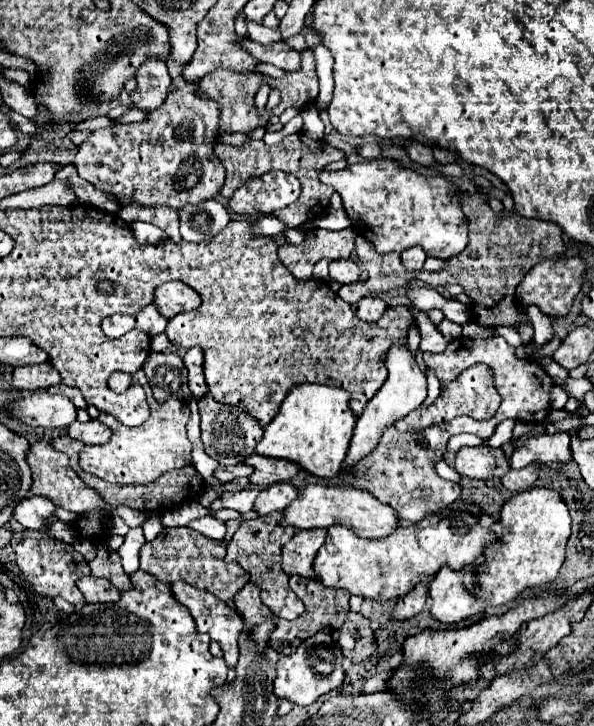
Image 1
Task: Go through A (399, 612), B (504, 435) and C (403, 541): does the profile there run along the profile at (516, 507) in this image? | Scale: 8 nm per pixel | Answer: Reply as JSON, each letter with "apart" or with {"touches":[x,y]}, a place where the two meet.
{"A":{"touches":[428,595]},"B":"apart","C":{"touches":[468,564]}}

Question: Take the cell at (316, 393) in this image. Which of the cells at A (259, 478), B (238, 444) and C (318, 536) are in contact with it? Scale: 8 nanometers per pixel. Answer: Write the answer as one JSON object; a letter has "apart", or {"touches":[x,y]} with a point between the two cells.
{"A":{"touches":[278,459]},"B":{"touches":[260,440]},"C":"apart"}

